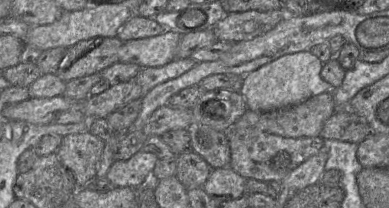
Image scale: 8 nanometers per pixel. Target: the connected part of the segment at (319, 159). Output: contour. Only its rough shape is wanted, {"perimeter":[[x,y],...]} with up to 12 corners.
{"perimeter":[[326,147],[293,169],[282,181],[286,192],[319,182]]}

